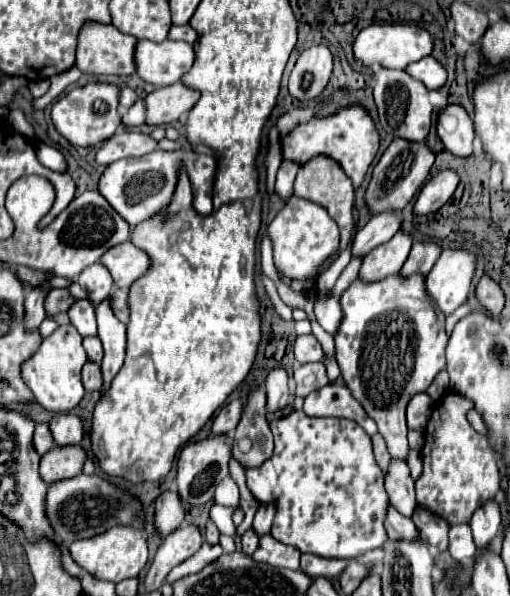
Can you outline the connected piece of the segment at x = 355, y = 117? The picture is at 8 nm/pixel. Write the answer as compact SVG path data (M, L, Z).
M348 105L348 107L338 109L334 115L312 117L308 123L294 127L290 133L280 137L280 147L282 147L282 159L294 161L296 165L304 165L318 155L332 157L334 161L340 163L344 173L350 177L356 191L362 185L368 173L368 167L372 165L378 153L380 133L376 131L372 117L362 105Z

